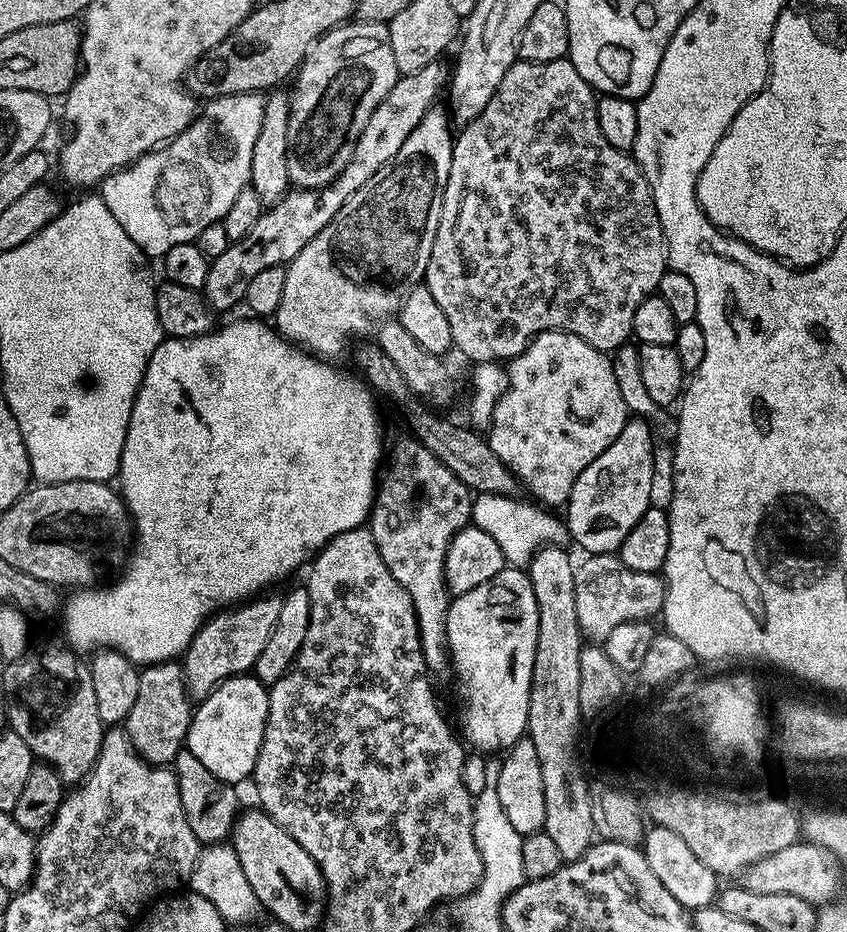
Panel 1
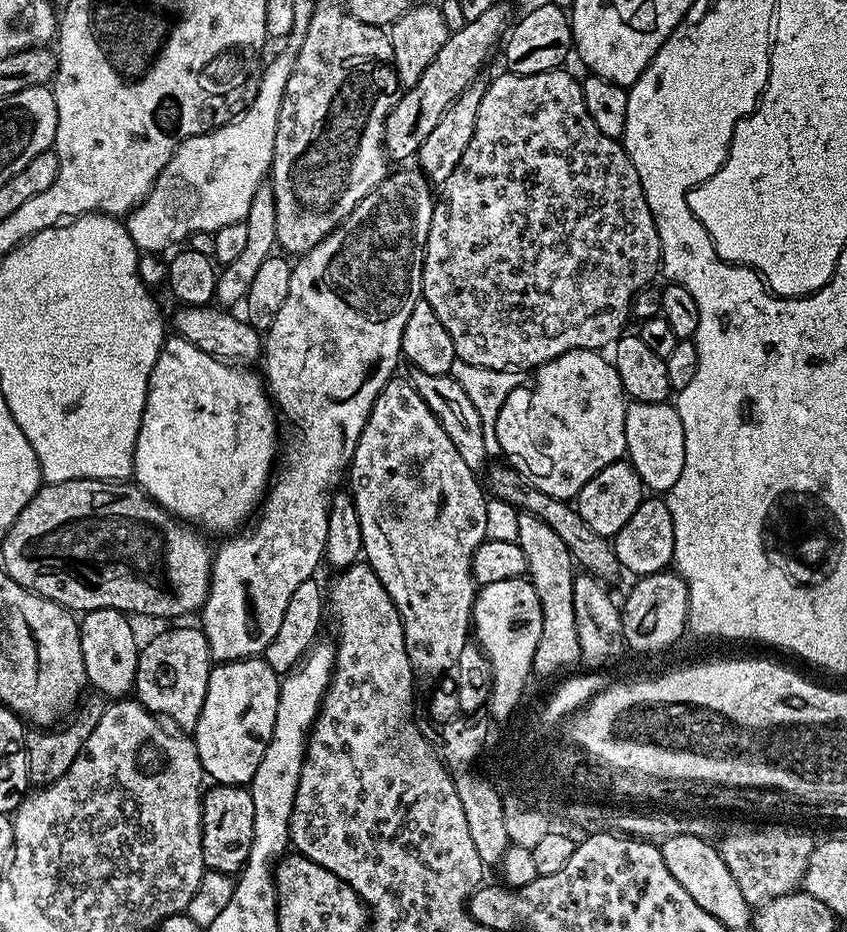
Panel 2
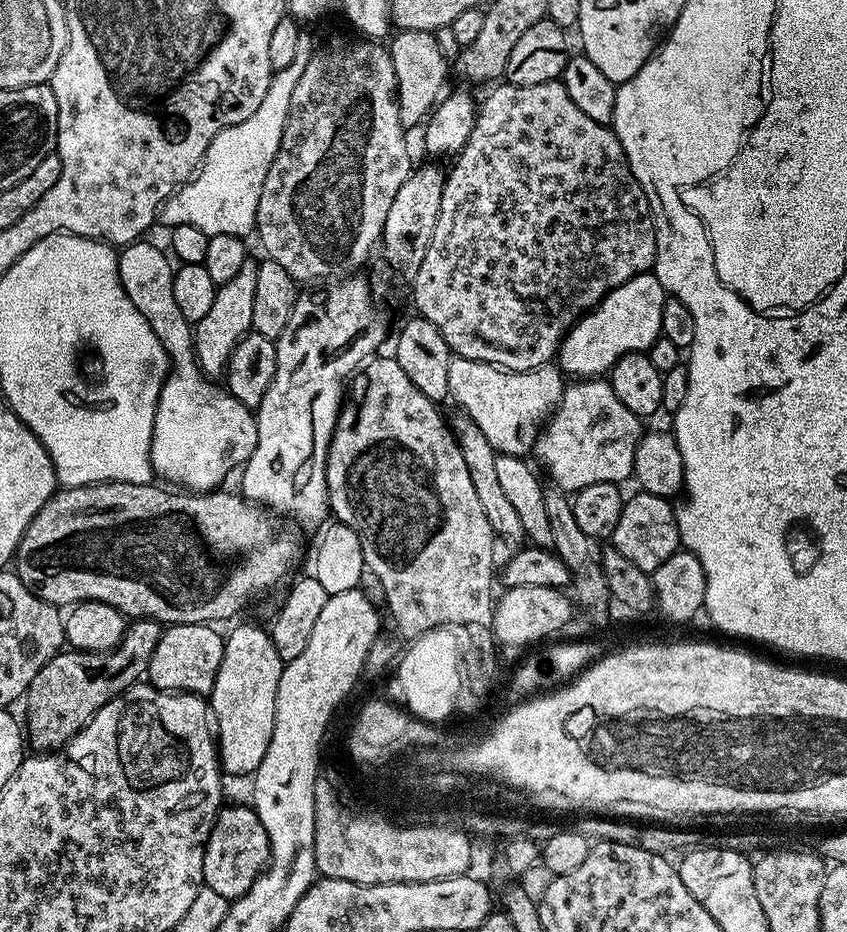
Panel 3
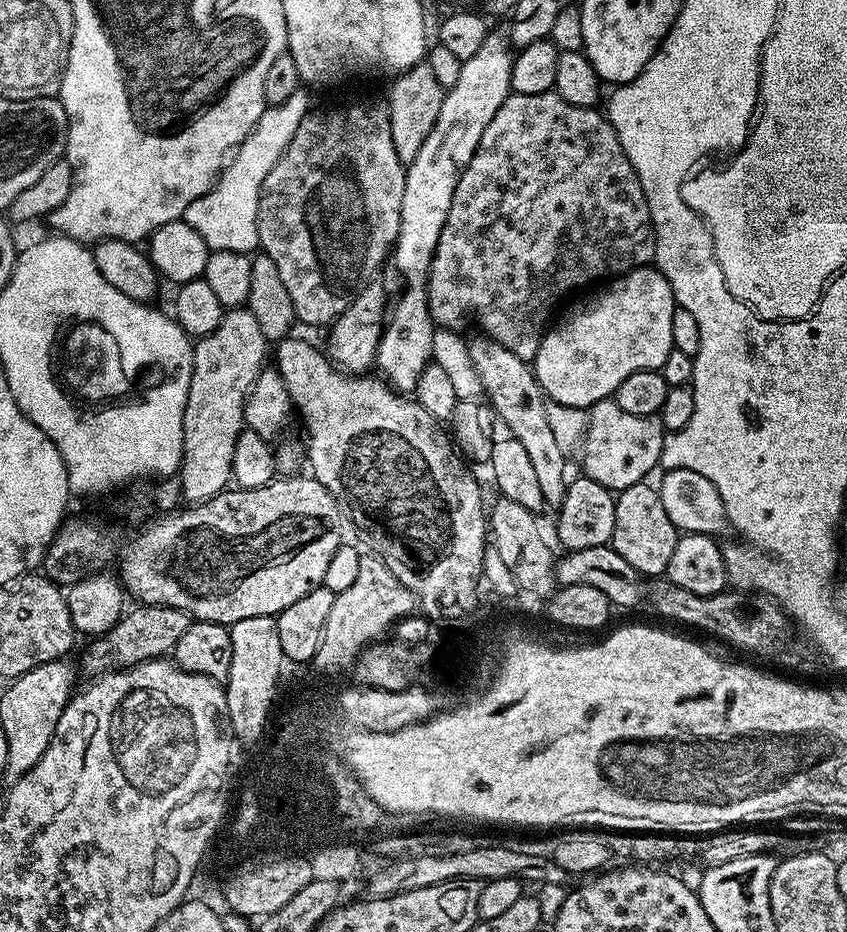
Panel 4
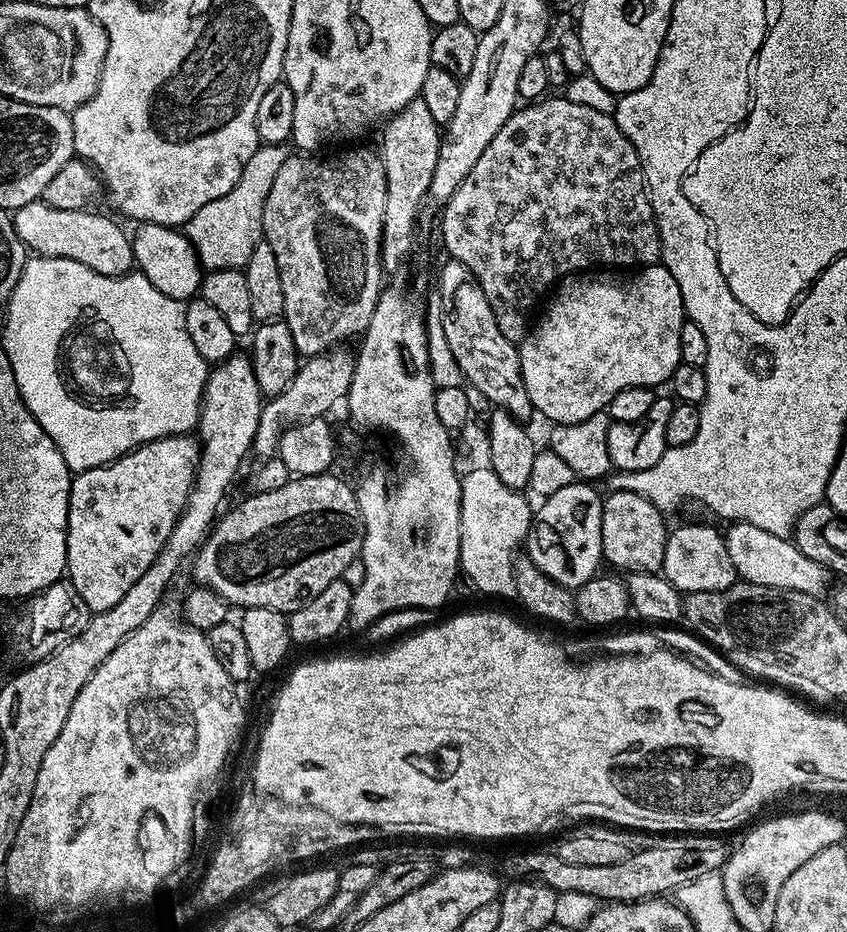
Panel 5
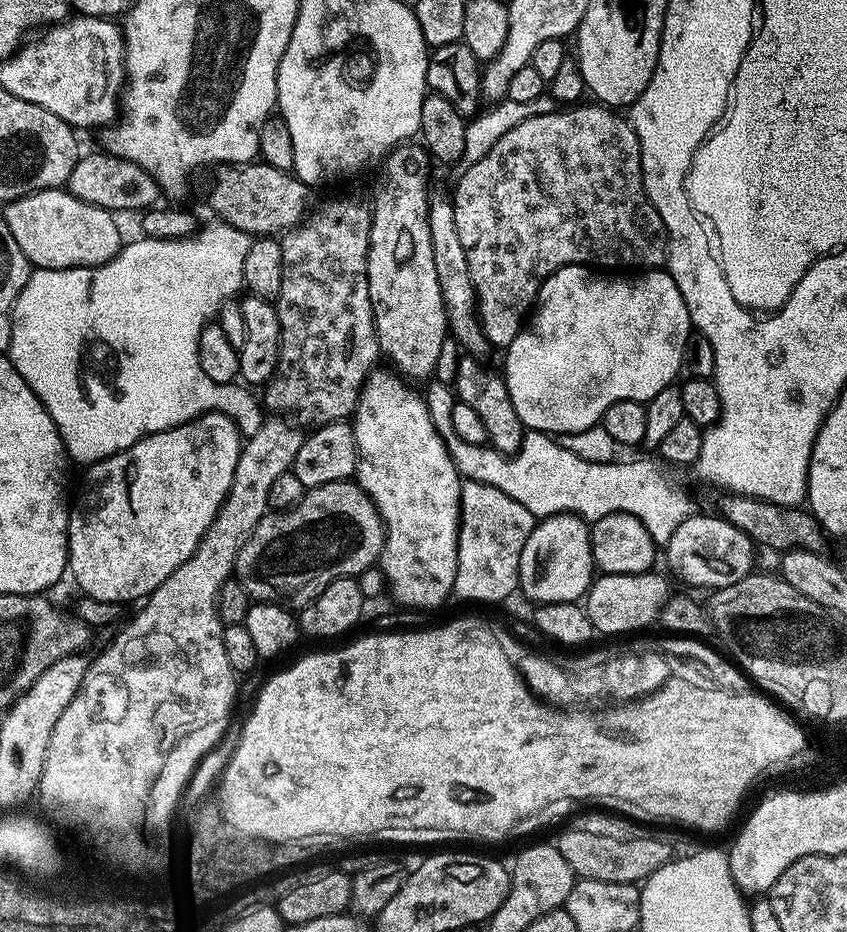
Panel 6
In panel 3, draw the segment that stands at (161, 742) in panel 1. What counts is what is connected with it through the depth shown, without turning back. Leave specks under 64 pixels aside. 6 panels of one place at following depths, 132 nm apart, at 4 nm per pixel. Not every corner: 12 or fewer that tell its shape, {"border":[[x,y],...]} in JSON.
{"border":[[212,624],[165,627],[147,683],[207,697],[225,637]]}

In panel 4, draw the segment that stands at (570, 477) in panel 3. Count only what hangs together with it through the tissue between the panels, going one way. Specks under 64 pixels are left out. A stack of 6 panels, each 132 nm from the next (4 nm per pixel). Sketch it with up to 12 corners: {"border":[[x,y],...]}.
{"border":[[615,399],[590,409],[583,475],[616,494],[645,483],[662,418]]}

